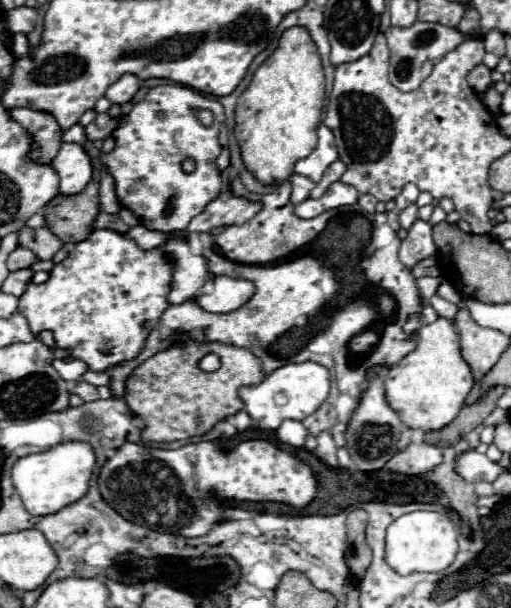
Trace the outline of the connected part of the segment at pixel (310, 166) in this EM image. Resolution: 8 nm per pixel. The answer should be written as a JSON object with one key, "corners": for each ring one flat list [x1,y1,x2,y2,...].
{"corners":[[322,123,320,129,318,129,318,145,316,145,316,149,306,159,302,159,302,161,296,163,294,173,304,175,304,177,312,179,314,183,318,183,322,179,324,169,330,163,334,163,336,159,338,159,338,149,336,149,336,143,334,143,334,135]]}

